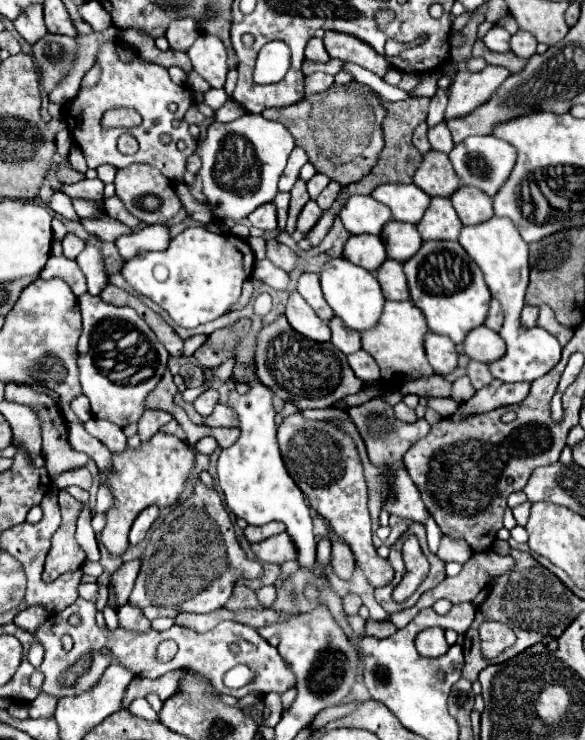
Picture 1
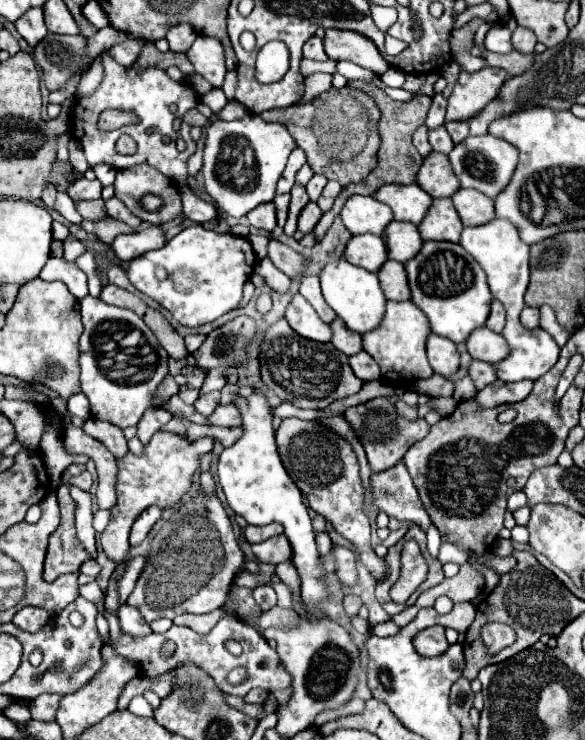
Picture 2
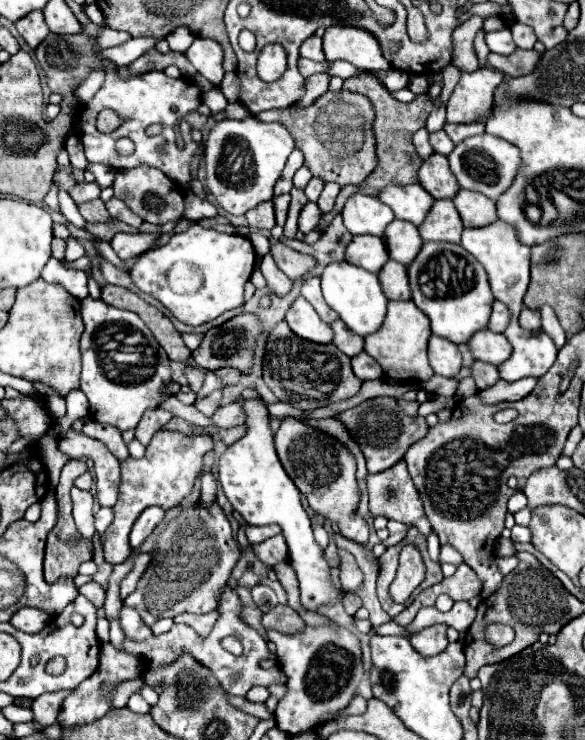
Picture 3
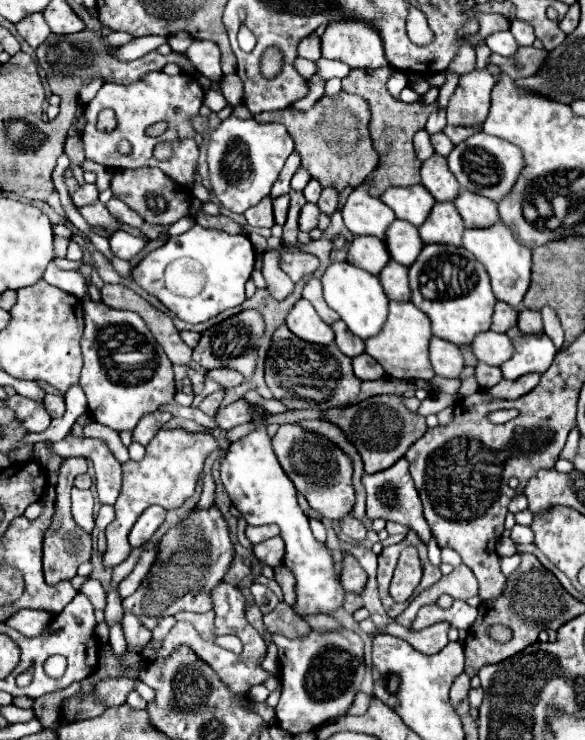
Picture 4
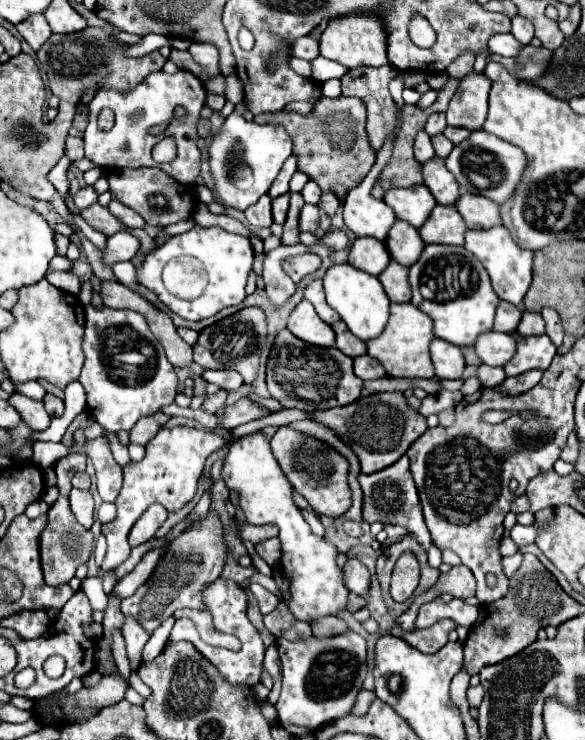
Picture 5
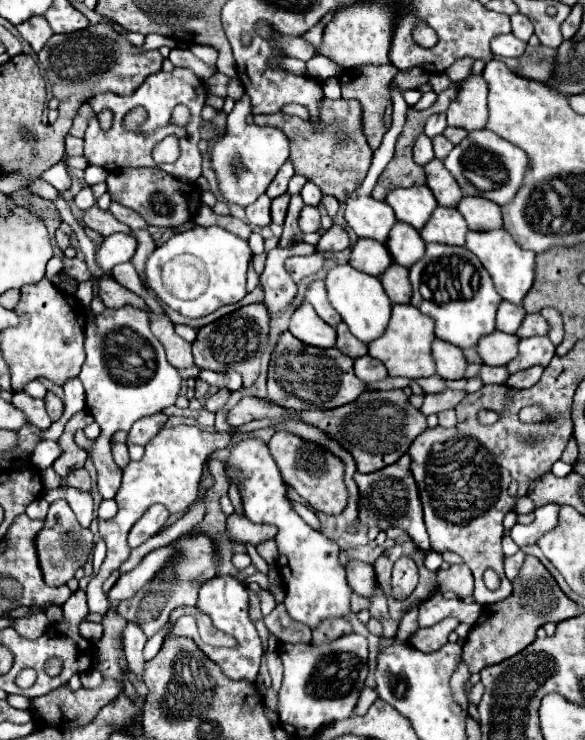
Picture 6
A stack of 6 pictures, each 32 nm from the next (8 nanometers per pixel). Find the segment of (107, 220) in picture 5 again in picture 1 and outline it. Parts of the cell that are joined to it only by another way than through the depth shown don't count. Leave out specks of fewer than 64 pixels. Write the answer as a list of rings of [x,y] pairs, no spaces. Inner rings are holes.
[[[72,200],[72,204],[80,218],[96,218],[104,210],[104,204],[94,200]]]

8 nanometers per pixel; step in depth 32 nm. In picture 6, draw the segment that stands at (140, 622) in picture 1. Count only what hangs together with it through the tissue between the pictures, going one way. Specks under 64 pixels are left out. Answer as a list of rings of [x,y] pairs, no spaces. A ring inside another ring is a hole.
[[[128,624],[124,630],[124,654],[126,654],[126,662],[130,672],[138,678],[138,682],[142,682],[142,672],[144,672],[144,656],[142,656],[142,648],[146,644],[146,636],[144,632],[140,632],[140,628],[136,628],[136,624]]]

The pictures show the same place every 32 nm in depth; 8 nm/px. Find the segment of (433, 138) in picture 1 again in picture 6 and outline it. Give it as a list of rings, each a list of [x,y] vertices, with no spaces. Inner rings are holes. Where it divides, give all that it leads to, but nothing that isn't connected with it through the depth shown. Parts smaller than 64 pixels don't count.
[[[436,136],[436,138],[432,140],[432,144],[434,144],[434,154],[436,154],[438,160],[444,160],[444,158],[450,154],[450,150],[454,148],[452,142],[446,140],[444,136]]]

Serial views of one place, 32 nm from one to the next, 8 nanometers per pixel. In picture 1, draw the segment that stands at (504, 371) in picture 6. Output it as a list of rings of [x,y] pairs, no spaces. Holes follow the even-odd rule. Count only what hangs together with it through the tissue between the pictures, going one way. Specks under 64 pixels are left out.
[[[470,360],[468,368],[466,368],[466,374],[468,374],[468,378],[472,380],[472,386],[474,386],[476,390],[488,386],[488,384],[494,380],[494,376],[492,376],[488,364],[476,362],[476,360]]]

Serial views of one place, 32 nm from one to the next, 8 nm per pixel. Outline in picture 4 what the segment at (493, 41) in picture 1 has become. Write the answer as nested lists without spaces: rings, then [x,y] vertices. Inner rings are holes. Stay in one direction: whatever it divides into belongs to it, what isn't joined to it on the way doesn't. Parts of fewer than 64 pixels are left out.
[[[496,32],[488,36],[488,48],[500,56],[514,56],[518,52],[518,44],[510,32]]]

